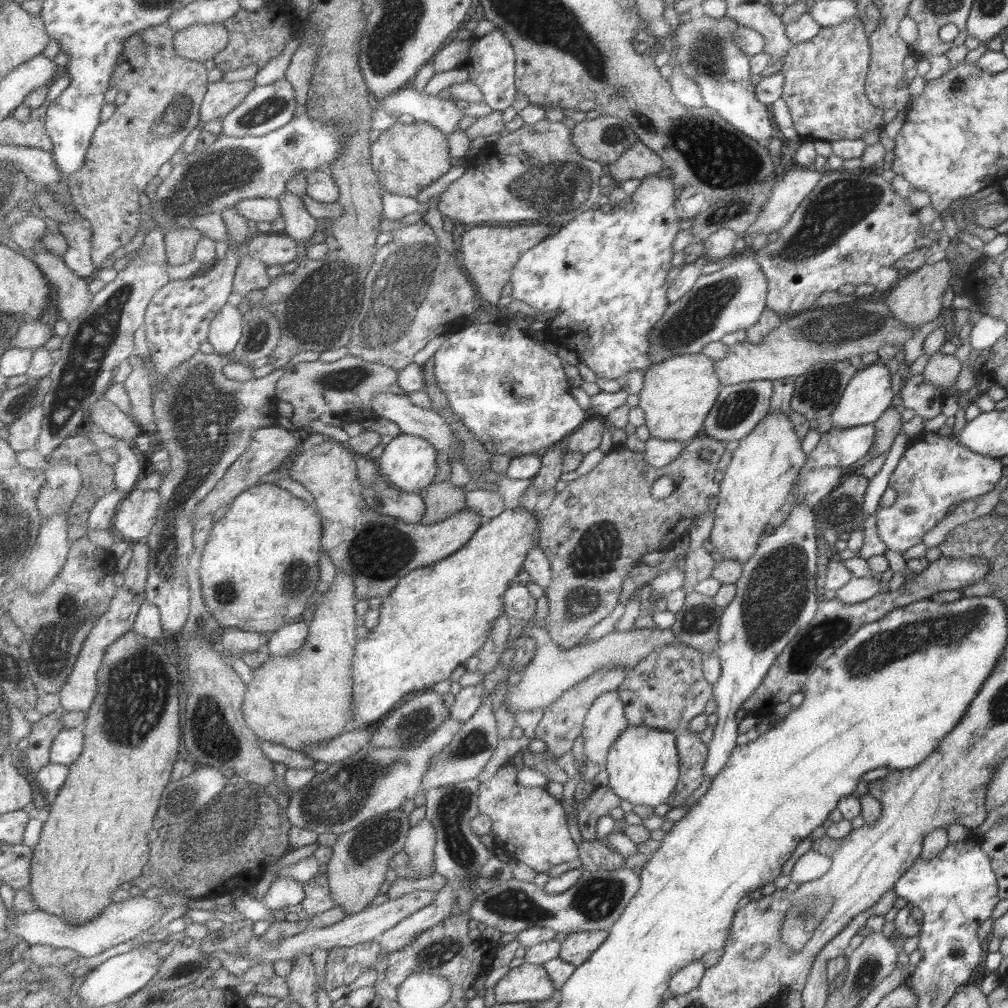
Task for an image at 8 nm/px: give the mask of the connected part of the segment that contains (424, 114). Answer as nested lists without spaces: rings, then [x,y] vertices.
[[[405,85],[403,88],[395,91],[395,93],[385,97],[385,99],[378,99],[375,108],[373,108],[372,116],[375,116],[375,112],[379,110],[385,110],[389,113],[409,114],[415,118],[416,122],[431,123],[439,130],[442,130],[447,135],[459,130],[457,124],[461,124],[465,117],[462,110],[462,104],[459,102],[451,101],[449,98],[444,98],[443,96],[431,96],[425,91],[419,92],[415,90],[414,86]]]

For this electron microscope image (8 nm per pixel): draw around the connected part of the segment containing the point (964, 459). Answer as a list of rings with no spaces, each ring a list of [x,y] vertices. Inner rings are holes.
[[[919,432],[913,436],[909,446],[905,448],[897,466],[893,468],[889,476],[888,484],[896,492],[896,499],[889,507],[877,507],[874,512],[876,518],[876,530],[879,538],[885,544],[887,550],[891,552],[903,553],[907,548],[921,542],[921,538],[927,530],[931,530],[945,514],[948,514],[947,508],[950,504],[963,504],[976,496],[993,490],[994,484],[1001,478],[1001,469],[1003,465],[997,457],[983,456],[971,452],[963,444],[949,436],[938,436],[935,433]],[[905,508],[911,508],[909,513],[905,513]]]

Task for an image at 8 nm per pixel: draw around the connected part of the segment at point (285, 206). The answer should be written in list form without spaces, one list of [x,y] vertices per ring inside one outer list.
[[[284,194],[280,199],[282,216],[286,221],[285,234],[291,236],[298,244],[307,242],[313,238],[320,227],[324,225],[306,210],[302,196],[295,194]]]

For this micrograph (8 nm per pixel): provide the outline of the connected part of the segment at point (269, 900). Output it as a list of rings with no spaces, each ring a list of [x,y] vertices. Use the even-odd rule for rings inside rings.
[[[276,878],[263,897],[264,904],[270,910],[282,910],[289,906],[302,904],[306,892],[304,885],[295,878]]]

